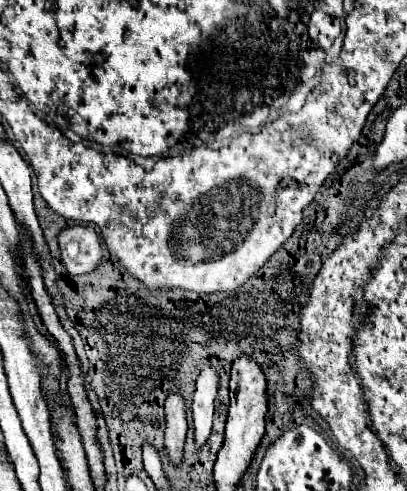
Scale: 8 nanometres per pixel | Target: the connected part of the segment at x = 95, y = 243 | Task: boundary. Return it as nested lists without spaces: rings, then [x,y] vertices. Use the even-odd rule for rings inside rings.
[[[90,226],[64,228],[58,234],[60,260],[70,274],[92,272],[102,260],[100,238]]]

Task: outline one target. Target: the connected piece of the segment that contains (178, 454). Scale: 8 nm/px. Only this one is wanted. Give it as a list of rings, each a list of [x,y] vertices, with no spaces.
[[[170,394],[166,400],[166,434],[164,448],[174,466],[182,460],[182,448],[186,440],[186,402],[180,394]]]

